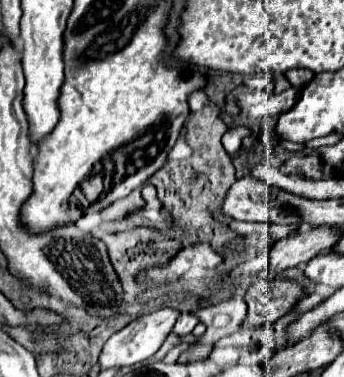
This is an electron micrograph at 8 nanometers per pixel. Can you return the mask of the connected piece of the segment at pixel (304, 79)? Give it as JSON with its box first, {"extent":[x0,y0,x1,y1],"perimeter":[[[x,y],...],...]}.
{"extent":[285,69,313,87],"perimeter":[[[289,69],[287,73],[285,73],[285,77],[289,79],[289,83],[293,85],[293,87],[303,87],[303,85],[307,85],[311,79],[313,79],[313,71],[309,71],[309,69]]]}

